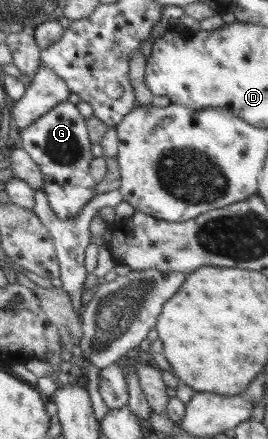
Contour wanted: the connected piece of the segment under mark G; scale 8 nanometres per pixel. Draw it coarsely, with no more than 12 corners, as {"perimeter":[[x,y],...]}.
{"perimeter":[[69,101],[17,132],[60,220],[96,196],[85,118]]}

